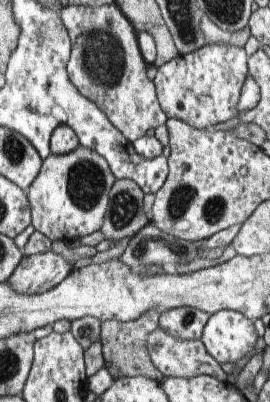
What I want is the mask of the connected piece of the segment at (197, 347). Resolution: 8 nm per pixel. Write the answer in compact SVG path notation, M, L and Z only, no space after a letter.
M161 327L147 335L147 351L153 365L165 378L192 378L200 375L216 377L227 382L220 362L213 359L203 340L177 339Z

